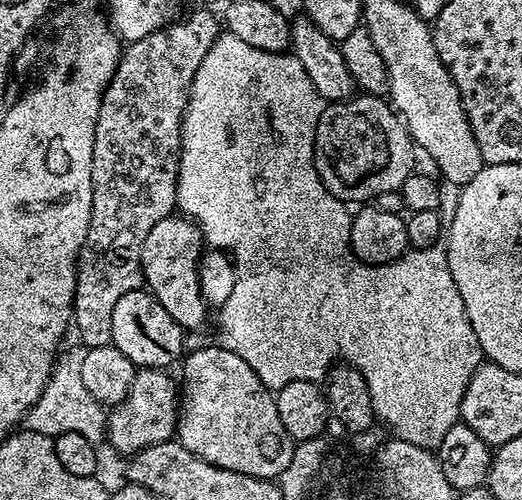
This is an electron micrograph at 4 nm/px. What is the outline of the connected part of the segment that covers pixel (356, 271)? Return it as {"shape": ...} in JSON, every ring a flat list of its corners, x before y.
{"shape":[[222,33,214,41,214,45,210,45,210,49,206,53,206,57,202,57,202,65,198,67,198,73,192,82,192,88,188,94,188,107,184,111,184,117,180,121,180,168,176,174,176,206,179,214,189,218,197,227,200,228,200,234,203,242,209,248,227,253,232,264,236,267,236,284,230,292,230,298,226,300,226,305,219,308,220,315,220,339,219,346,225,347,230,353,238,353,238,357,242,357,242,361,246,361,246,365,250,365,250,369,254,369,254,373,258,373,258,377,262,381,262,385,266,385,268,390,275,393,280,390,282,385,290,385,290,381,310,381,311,383,320,383,327,376,328,371,337,361,349,363,350,366,356,367,358,373,362,373,362,377,366,381,366,385,370,389,370,397,372,398,372,408,376,410,376,418,381,424,392,430,391,434,395,438,406,441,410,445,418,445,429,449,439,448,442,437,446,437,446,433,450,433,450,429,461,422,460,406,462,399,466,393,466,387,470,385,472,374,480,367,482,362,482,352,480,350,480,342,474,333,474,329,470,325,470,317,466,317,466,305,462,305,462,293,458,293,458,285,454,285,454,276,450,273,450,265,446,260,446,251,443,246,437,245,427,247,421,251,409,249,404,252,401,259,395,259,392,263,386,265,378,265,372,267,369,263,362,263,350,250,348,242,348,228,350,226,350,211,346,204,340,199,336,199,326,189,326,185,320,180,320,174,316,172,316,130,318,129,318,121,322,117,326,103,320,98,320,94,314,89,314,85,310,85,310,77,306,77,306,69,302,69,302,65,291,53,281,53,279,51,263,51,262,49,254,49,254,45,246,45,246,41,242,41,233,35]]}

